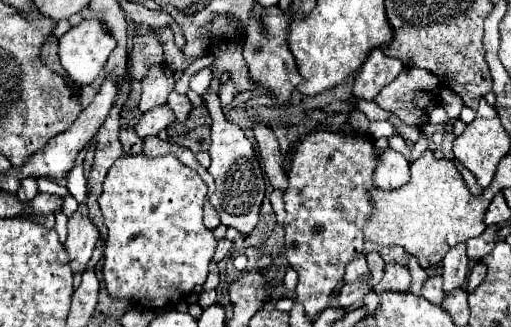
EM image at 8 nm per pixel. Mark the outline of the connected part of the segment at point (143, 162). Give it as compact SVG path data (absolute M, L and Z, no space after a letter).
M123 155L113 163L99 197L99 207L109 229L103 259L103 277L109 295L131 299L137 307L163 309L187 301L193 287L205 283L207 267L217 247L213 231L203 225L205 193L207 185L201 177L193 169L181 165L175 155Z

